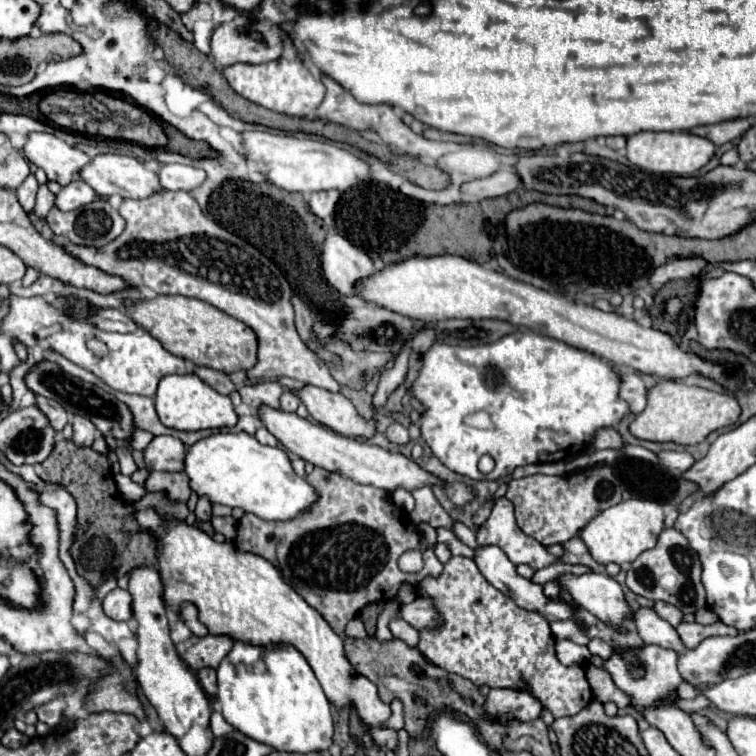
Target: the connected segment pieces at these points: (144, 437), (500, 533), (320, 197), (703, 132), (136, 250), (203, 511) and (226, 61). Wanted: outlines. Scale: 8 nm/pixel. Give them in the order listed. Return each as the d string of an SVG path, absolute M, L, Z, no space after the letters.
M134 430L134 438L128 438L126 442L128 442L134 450L144 450L150 440L152 440L152 434L150 434L150 432L146 432L146 430Z
M508 498L496 500L488 520L482 524L480 546L498 546L506 552L512 564L528 564L534 570L546 568L556 558L536 540L526 536L514 520L514 506Z
M328 190L328 192L316 192L310 200L310 208L318 218L326 218L336 210L336 204L340 200L338 190Z
M740 118L740 120L728 120L728 122L720 122L720 124L712 124L712 126L700 126L700 128L694 128L692 132L696 132L696 134L712 140L716 146L720 146L720 144L742 138L742 134L746 130L750 130L750 122L746 118Z
M160 192L152 194L146 200L124 200L120 204L120 216L126 220L124 232L110 244L106 244L100 250L86 248L86 246L74 246L66 240L60 240L62 246L82 260L88 266L96 266L108 274L122 276L134 286L146 286L154 290L156 294L180 294L180 296L192 296L198 300L204 300L226 314L246 322L258 336L258 364L246 372L246 386L260 384L260 382L276 382L282 376L312 384L312 386L322 386L324 390L338 392L340 386L336 380L330 376L328 366L318 360L314 352L310 352L304 342L300 340L296 326L294 326L294 306L292 306L292 288L288 280L282 276L280 268L272 264L262 252L258 252L252 244L242 240L240 236L228 232L226 228L218 226L214 220L210 220L196 198L188 192Z
M200 498L198 500L194 514L196 514L196 520L198 522L210 522L212 520L212 506L210 506L208 498Z
M236 16L234 20L224 22L214 30L212 54L214 54L214 62L220 70L230 64L236 64L236 62L262 64L262 62L278 60L282 56L282 52L286 50L288 42L286 42L286 38L282 38L284 30L280 24L274 24L270 20L254 20L254 30L258 30L258 34L262 34L262 38L250 38L250 34L242 34L242 26L246 26L246 16Z

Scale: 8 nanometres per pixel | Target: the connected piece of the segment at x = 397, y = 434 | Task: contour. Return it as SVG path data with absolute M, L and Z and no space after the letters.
M392 422L388 428L386 428L386 436L388 436L388 440L392 440L392 442L396 442L396 444L406 444L410 438L408 438L408 430L402 426L402 424L398 424L398 422Z

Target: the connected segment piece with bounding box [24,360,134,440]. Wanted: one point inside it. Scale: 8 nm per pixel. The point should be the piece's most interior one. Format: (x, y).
(112, 417)

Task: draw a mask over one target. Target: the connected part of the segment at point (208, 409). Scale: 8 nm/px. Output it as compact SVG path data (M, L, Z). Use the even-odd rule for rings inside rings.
M168 374L158 384L154 396L158 418L164 426L176 430L204 430L204 428L224 428L234 426L238 416L232 408L228 396L218 394L206 382L202 382L196 374Z

